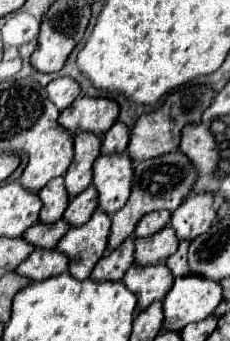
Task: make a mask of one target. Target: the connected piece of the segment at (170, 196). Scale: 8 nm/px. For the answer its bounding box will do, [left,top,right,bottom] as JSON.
[107,151,197,251]

